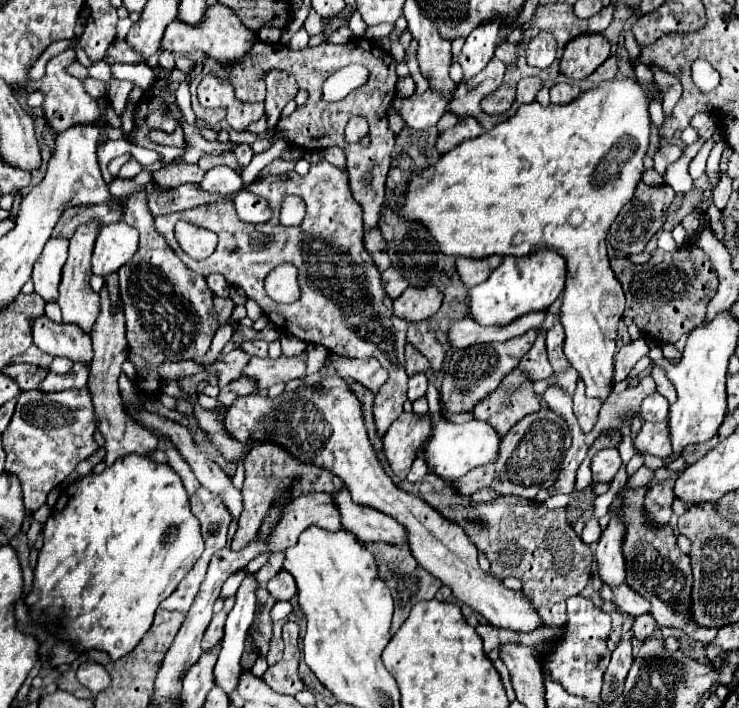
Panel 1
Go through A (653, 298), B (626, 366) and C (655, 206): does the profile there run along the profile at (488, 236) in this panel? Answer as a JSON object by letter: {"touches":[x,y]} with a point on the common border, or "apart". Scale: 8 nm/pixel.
{"A":{"touches":[620,285]},"B":{"touches":[612,366]},"C":{"touches":[619,213]}}

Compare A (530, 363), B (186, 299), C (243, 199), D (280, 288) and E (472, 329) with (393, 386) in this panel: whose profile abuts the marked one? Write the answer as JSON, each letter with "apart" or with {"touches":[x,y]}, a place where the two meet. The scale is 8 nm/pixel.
{"A":"apart","B":{"touches":[174,250]},"C":{"touches":[264,201]},"D":{"touches":[297,279]},"E":"apart"}

